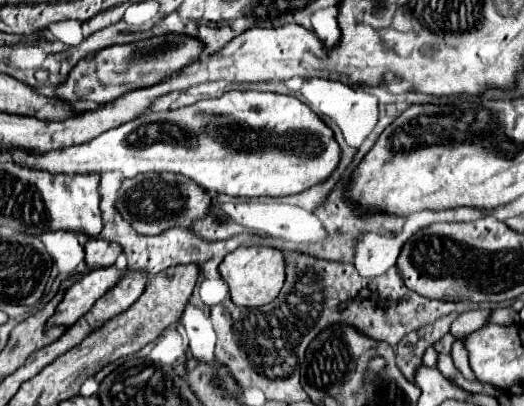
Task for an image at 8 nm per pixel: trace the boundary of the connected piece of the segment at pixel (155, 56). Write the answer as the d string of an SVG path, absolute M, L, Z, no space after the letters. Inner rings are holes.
M177 33L149 37L137 43L111 45L101 49L93 59L81 59L69 73L67 81L57 89L57 95L73 103L89 101L89 103L105 105L115 101L123 93L145 89L165 81L167 77L183 71L189 63L199 61L203 51L205 51L205 43L199 37L177 35Z

